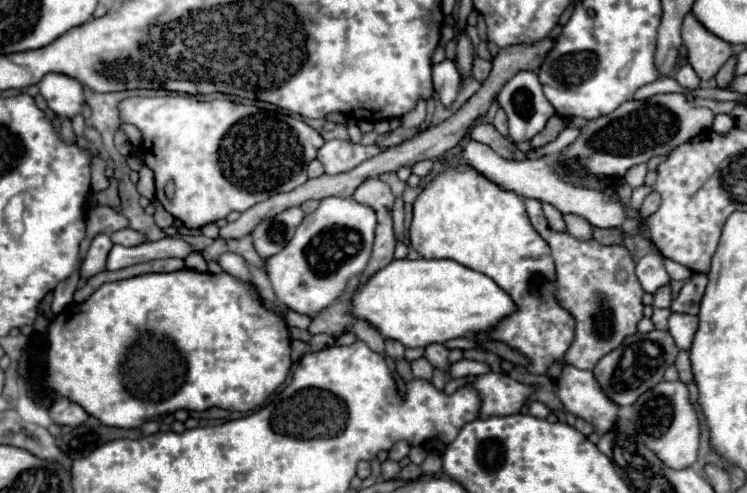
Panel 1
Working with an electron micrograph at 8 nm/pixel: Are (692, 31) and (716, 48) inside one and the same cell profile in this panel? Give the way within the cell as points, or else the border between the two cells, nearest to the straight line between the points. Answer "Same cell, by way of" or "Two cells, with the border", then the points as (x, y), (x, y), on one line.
Same cell, by way of (706, 41)

